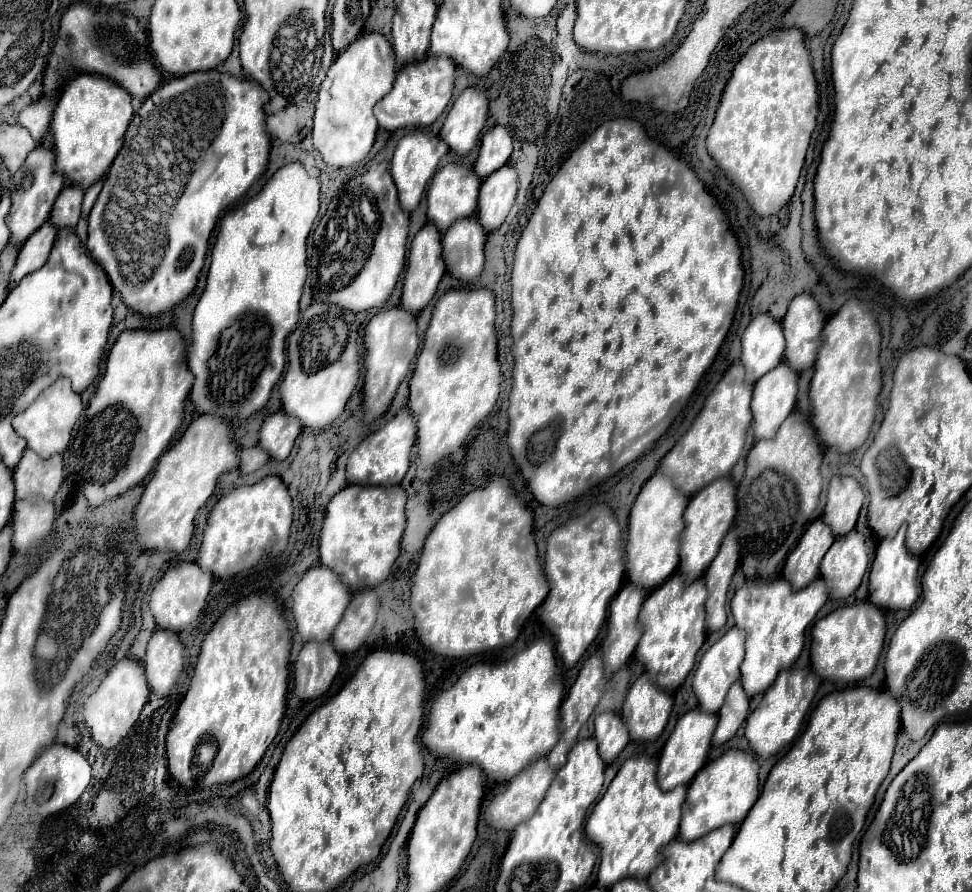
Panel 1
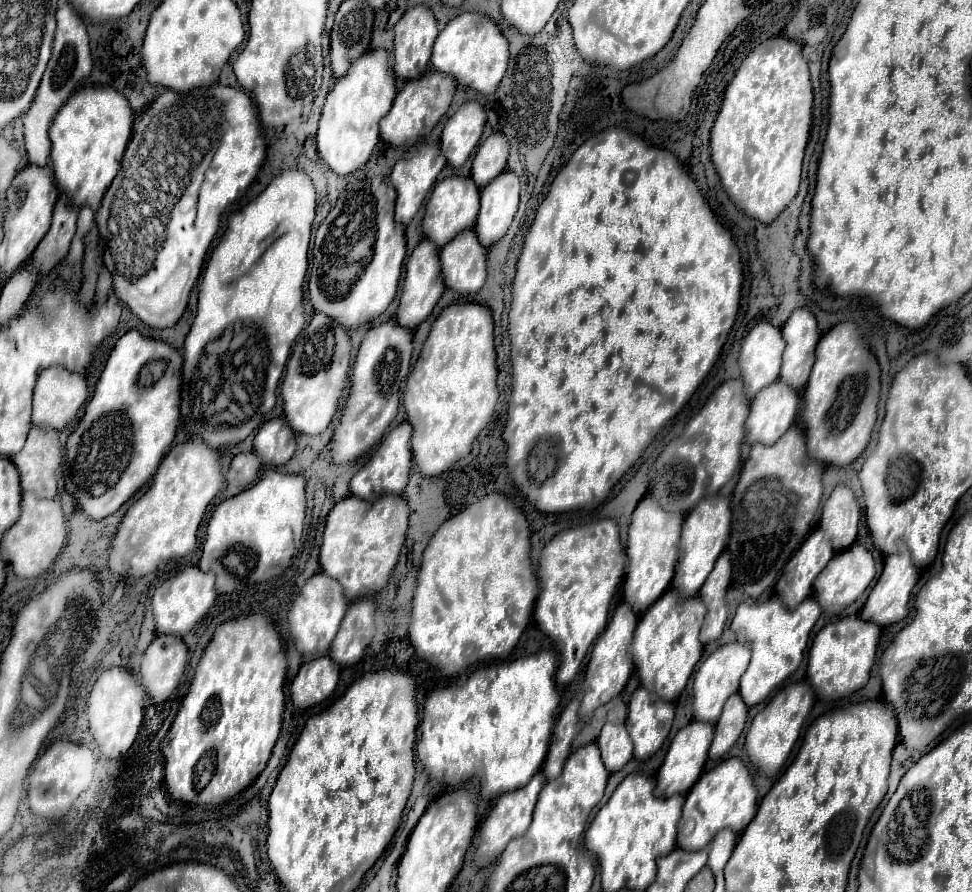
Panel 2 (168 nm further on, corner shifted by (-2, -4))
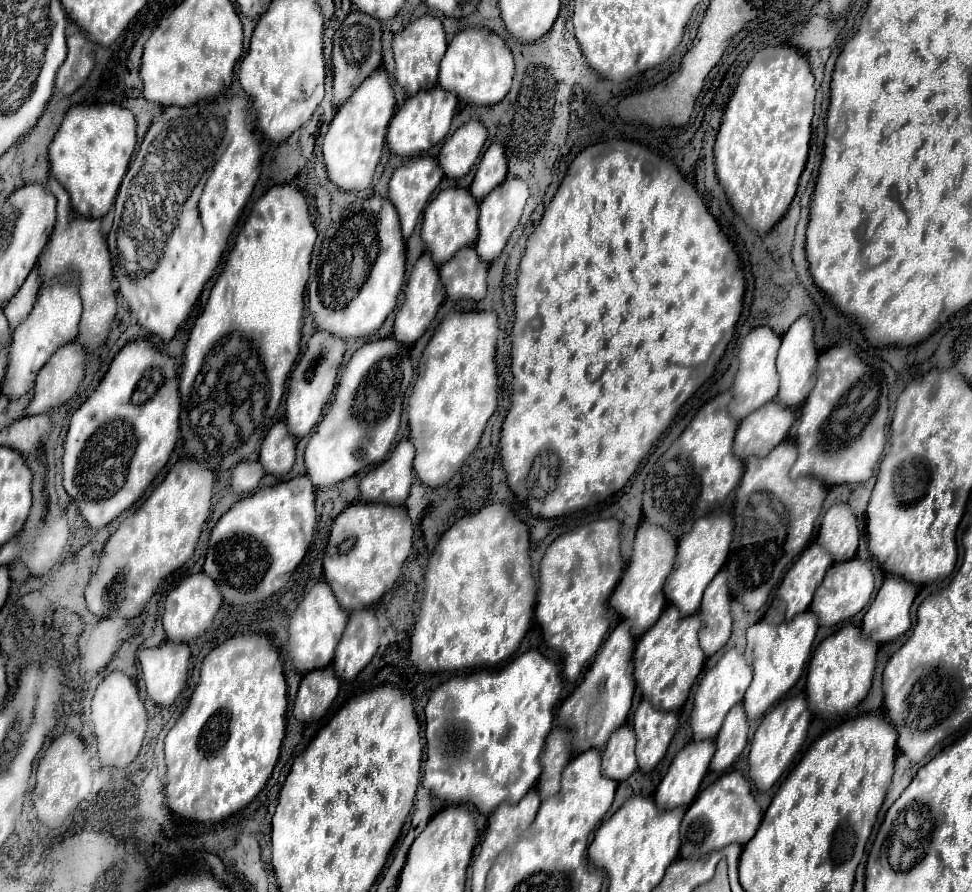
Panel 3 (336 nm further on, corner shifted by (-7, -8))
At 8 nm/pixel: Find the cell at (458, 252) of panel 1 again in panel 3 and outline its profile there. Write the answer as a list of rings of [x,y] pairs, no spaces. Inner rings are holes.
[[[464,247],[440,267],[440,279],[446,289],[446,299],[480,301],[486,295],[488,265],[480,261],[476,249]]]

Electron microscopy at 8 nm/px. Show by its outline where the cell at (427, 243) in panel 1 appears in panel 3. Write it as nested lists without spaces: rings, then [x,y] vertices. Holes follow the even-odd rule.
[[[424,253],[416,261],[416,265],[414,265],[414,269],[410,273],[408,285],[404,289],[404,303],[402,303],[402,307],[400,307],[400,311],[396,315],[396,321],[394,321],[394,333],[392,333],[394,341],[404,343],[404,345],[416,343],[424,335],[428,325],[432,323],[432,319],[434,319],[438,307],[442,305],[442,301],[444,301],[444,287],[442,287],[440,279],[438,279],[438,267],[434,265],[430,253]]]

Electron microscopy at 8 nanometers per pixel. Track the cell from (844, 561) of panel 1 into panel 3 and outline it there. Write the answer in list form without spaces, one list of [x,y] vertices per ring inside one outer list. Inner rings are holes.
[[[850,559],[846,563],[834,563],[828,569],[822,585],[816,589],[810,611],[814,611],[814,615],[818,615],[818,625],[832,627],[832,625],[838,625],[840,621],[852,619],[856,613],[860,613],[866,607],[866,603],[870,601],[872,591],[874,591],[874,575],[866,561]]]

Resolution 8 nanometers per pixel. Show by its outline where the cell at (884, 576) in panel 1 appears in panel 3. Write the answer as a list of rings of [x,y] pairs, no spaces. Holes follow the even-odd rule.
[[[888,575],[862,619],[862,633],[876,643],[890,643],[904,635],[912,625],[910,607],[916,593],[916,585],[902,577]]]

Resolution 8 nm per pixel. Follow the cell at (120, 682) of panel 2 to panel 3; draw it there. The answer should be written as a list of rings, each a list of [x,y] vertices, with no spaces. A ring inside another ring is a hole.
[[[114,671],[102,679],[92,699],[92,721],[98,759],[110,767],[128,767],[136,759],[146,735],[146,707],[138,695],[136,683],[128,675]]]

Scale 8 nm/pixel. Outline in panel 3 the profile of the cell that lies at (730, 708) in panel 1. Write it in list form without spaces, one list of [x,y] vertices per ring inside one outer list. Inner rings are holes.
[[[738,703],[730,715],[726,715],[726,723],[716,737],[716,753],[710,763],[710,771],[726,771],[738,755],[744,751],[748,743],[748,721],[744,707]]]

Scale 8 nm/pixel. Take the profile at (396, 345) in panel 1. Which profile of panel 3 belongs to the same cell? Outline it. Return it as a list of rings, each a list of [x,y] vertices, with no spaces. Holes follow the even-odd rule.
[[[392,337],[378,339],[372,343],[362,345],[352,359],[346,363],[344,373],[340,377],[340,383],[334,391],[334,399],[322,421],[316,425],[314,435],[308,441],[306,447],[306,475],[314,483],[316,489],[328,489],[336,483],[352,477],[366,465],[376,465],[384,461],[386,453],[390,451],[392,439],[400,425],[400,413],[402,413],[402,399],[406,393],[408,383],[412,381],[412,363],[410,363],[410,347],[398,345]]]

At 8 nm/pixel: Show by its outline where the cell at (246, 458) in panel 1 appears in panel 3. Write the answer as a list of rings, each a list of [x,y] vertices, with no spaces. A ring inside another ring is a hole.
[[[242,461],[236,465],[236,469],[232,473],[232,489],[240,495],[248,495],[248,493],[256,491],[262,475],[264,475],[264,471],[258,461],[252,461],[252,463]]]

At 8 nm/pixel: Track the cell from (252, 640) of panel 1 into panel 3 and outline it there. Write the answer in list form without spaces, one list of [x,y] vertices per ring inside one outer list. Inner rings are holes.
[[[242,633],[214,647],[202,661],[200,681],[188,709],[166,735],[166,801],[168,807],[192,821],[222,821],[246,807],[268,783],[280,755],[286,719],[286,679],[278,651],[264,635]]]

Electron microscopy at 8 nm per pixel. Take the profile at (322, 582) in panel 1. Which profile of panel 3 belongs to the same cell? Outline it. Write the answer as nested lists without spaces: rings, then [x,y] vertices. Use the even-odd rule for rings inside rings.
[[[326,581],[316,583],[310,593],[302,599],[298,609],[292,615],[288,633],[288,647],[290,647],[290,659],[294,663],[294,669],[300,673],[310,673],[318,667],[328,667],[334,659],[334,651],[338,645],[338,639],[342,637],[342,631],[346,627],[348,613],[338,605],[334,599],[334,593]]]

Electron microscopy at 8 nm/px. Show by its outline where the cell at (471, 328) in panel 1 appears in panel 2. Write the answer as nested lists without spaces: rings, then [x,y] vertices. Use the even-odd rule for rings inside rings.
[[[453,303],[441,311],[431,327],[423,351],[407,377],[405,409],[413,425],[415,467],[425,477],[447,471],[471,451],[471,443],[485,429],[499,399],[493,345],[493,319],[479,303]]]

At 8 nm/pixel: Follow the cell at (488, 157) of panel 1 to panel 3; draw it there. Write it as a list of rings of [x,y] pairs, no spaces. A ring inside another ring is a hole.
[[[492,143],[478,163],[476,177],[470,185],[470,193],[474,195],[474,199],[482,201],[494,187],[498,187],[498,183],[502,183],[504,177],[506,177],[504,147],[500,143]]]

